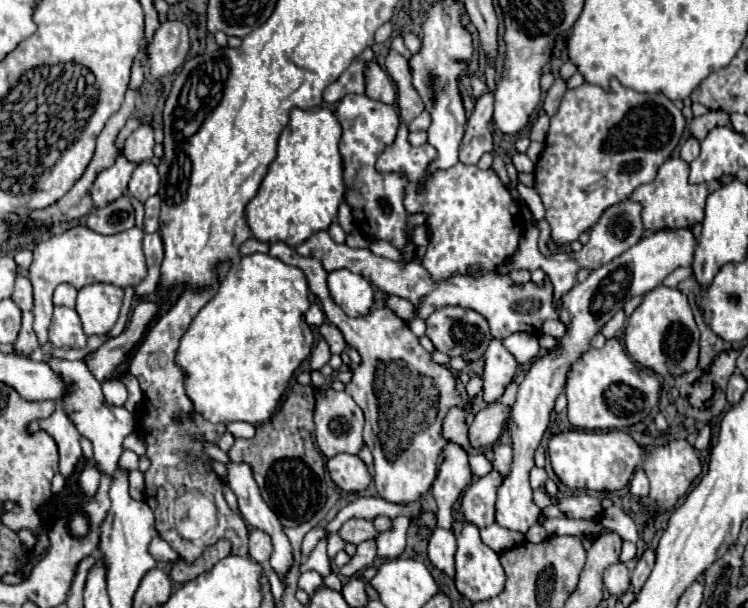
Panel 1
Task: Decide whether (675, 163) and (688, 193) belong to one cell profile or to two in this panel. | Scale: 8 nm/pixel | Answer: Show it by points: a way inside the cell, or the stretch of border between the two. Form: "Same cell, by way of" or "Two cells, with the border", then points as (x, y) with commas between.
Same cell, by way of (681, 179)

